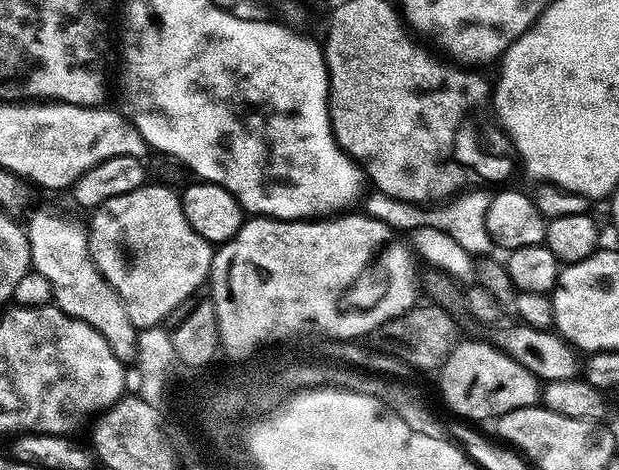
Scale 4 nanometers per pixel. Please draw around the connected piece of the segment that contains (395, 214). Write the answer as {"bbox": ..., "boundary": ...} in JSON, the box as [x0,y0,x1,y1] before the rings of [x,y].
{"bbox":[363,188,490,251],"boundary":[[[469,188],[464,192],[458,193],[442,204],[434,205],[426,208],[424,205],[415,202],[404,202],[403,200],[395,200],[391,196],[380,192],[370,193],[370,198],[366,197],[363,202],[364,213],[370,218],[379,220],[383,224],[387,224],[394,232],[408,232],[415,228],[423,228],[430,226],[431,228],[439,228],[443,232],[447,232],[447,236],[451,236],[451,240],[463,244],[463,248],[472,251],[473,237],[476,236],[485,224],[485,213],[489,207],[490,191],[485,188]]]}

